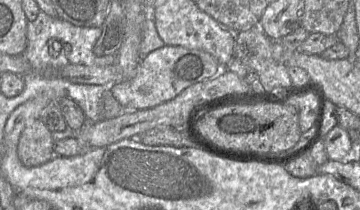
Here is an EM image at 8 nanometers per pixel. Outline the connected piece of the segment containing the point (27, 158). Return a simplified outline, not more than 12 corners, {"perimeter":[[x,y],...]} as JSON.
{"perimeter":[[41,118],[22,131],[17,153],[26,167],[55,156]]}

